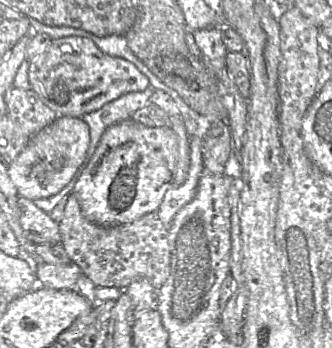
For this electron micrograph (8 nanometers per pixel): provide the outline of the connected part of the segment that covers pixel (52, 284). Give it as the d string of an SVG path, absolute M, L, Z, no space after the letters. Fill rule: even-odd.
M39 261L35 267L35 275L40 286L52 289L72 289L78 278L83 274L75 264L52 264Z

